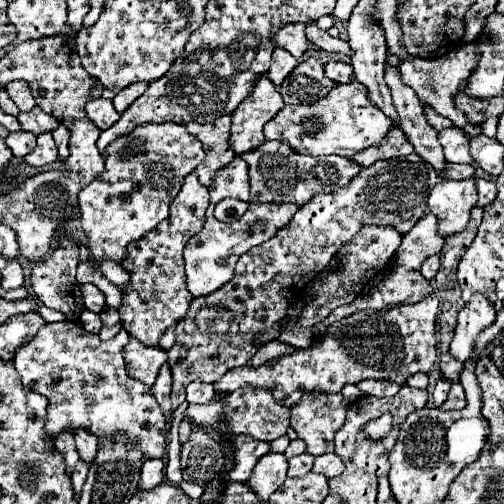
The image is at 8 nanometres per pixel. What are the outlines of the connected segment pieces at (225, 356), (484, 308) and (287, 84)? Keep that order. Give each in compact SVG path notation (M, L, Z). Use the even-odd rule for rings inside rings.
M417 153L377 161L375 165L365 167L363 173L351 179L343 189L337 189L335 193L315 195L295 213L289 225L279 229L273 239L245 253L237 261L235 277L219 291L205 297L195 297L187 313L191 317L179 321L177 325L177 343L167 351L169 367L173 373L171 409L175 411L185 401L185 387L191 381L207 379L207 383L215 383L219 381L219 377L223 377L223 373L247 365L247 361L259 349L259 345L253 343L253 337L261 329L271 327L283 319L295 295L329 265L331 257L347 241L351 241L363 225L389 225L395 227L401 235L411 231L411 227L429 213L427 197L439 181L441 177L435 173L435 169L427 165L427 161L423 161ZM203 305L223 305L225 309L233 311L235 319L227 333L221 333L219 337L199 333L193 315Z
M471 297L471 301L459 311L455 337L451 341L451 355L459 361L465 361L473 353L475 337L495 321L495 307L487 297Z
M315 57L301 61L281 83L279 91L287 105L311 105L335 87L337 83L325 75L323 63Z

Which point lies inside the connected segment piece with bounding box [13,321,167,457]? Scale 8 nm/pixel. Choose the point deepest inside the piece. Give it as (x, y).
(84, 378)

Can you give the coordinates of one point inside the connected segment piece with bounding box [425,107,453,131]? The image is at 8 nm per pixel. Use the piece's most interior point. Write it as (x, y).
(433, 119)

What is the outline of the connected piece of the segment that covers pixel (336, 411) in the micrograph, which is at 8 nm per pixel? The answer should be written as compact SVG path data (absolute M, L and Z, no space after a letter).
M307 393L307 397L301 397L289 411L291 411L291 427L297 431L299 439L305 441L307 453L311 455L323 455L331 453L335 449L333 437L343 427L345 413L347 413L349 401L341 393Z

